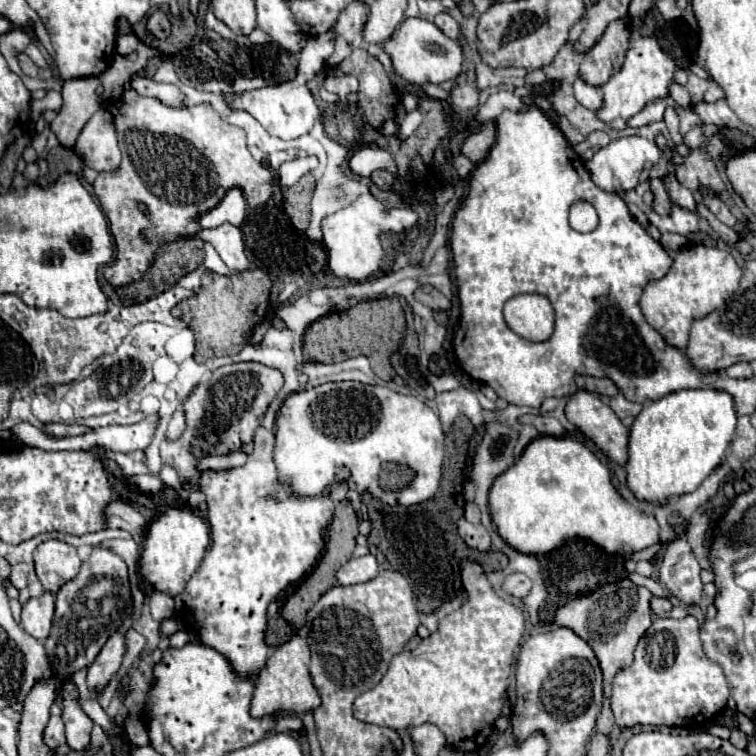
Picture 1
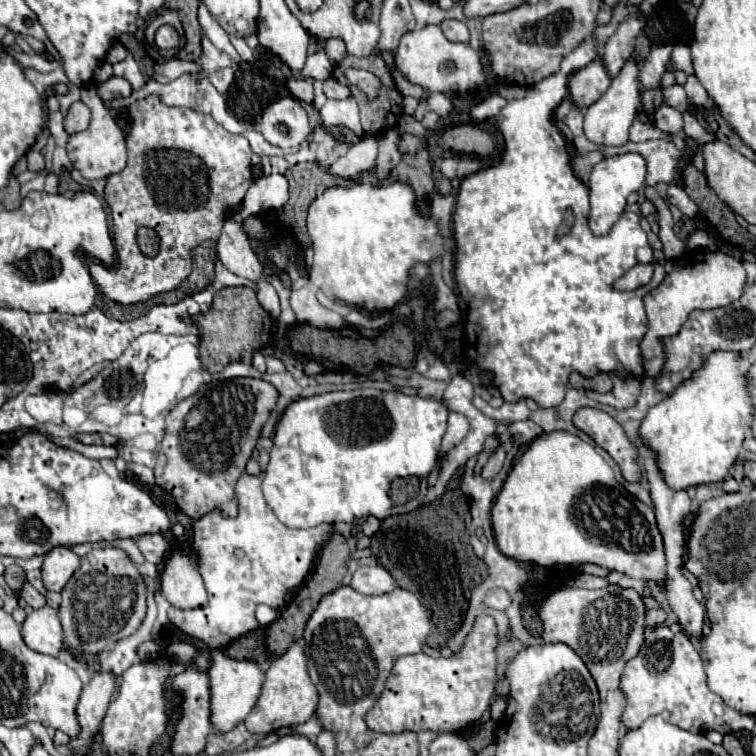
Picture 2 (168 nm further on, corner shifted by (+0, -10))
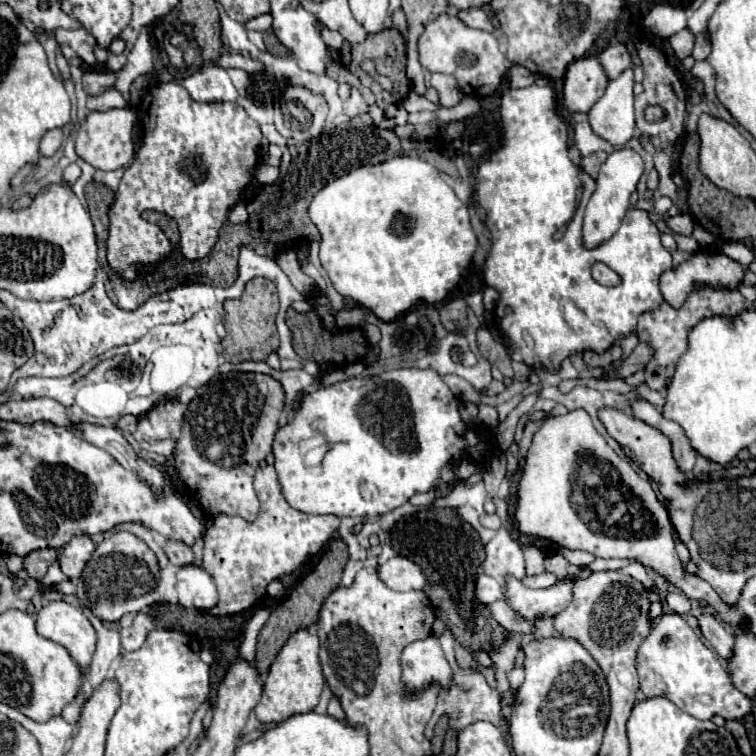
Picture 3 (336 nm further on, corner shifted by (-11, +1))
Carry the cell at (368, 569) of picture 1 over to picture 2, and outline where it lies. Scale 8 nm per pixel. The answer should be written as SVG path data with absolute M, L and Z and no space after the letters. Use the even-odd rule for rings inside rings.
M379 564L359 566L355 570L349 586L353 590L357 590L359 594L385 594L385 592L391 592L393 588L397 588L391 574L385 568L381 568Z

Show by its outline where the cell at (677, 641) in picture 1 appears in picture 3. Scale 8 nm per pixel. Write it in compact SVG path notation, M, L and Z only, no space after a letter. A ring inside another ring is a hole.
M676 613L660 615L648 639L638 649L638 675L640 675L640 689L644 697L666 697L686 713L694 715L696 719L712 719L712 715L722 715L724 719L742 719L746 713L752 711L750 699L732 685L732 679L724 665L714 657L714 651L704 645L700 635Z

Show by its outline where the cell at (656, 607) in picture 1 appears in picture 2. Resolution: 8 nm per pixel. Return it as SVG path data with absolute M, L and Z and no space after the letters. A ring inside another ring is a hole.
M657 608L657 610L647 610L645 622L647 622L647 626L651 626L651 628L661 626L661 624L665 622L665 610L663 610L663 608Z

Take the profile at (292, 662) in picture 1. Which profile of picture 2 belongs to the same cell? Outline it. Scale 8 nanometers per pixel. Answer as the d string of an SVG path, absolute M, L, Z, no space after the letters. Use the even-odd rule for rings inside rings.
M293 644L283 656L275 658L265 672L265 682L263 682L263 692L255 704L255 708L249 712L245 718L245 726L249 732L255 734L269 734L273 730L279 730L283 726L297 726L307 722L315 710L317 710L317 688L309 678L307 672L307 658L305 650L299 644Z

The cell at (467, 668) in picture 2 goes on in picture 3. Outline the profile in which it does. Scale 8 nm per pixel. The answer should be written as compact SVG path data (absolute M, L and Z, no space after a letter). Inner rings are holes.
M436 637L422 641L412 641L402 651L402 681L414 689L424 689L430 681L436 681L442 687L450 685L452 669L444 659L444 653Z

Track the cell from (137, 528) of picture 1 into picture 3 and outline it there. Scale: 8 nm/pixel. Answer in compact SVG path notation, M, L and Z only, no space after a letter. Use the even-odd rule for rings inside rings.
M168 541L164 545L164 551L170 559L172 565L178 565L178 567L184 567L184 565L192 565L194 563L194 553L192 553L192 547L186 547L184 543L180 541Z

